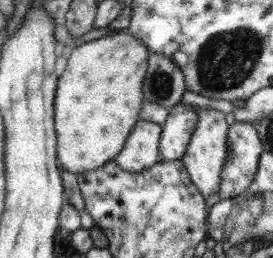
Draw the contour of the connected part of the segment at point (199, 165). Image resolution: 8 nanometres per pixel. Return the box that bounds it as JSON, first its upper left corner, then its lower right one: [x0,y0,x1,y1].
[182,108,229,199]

